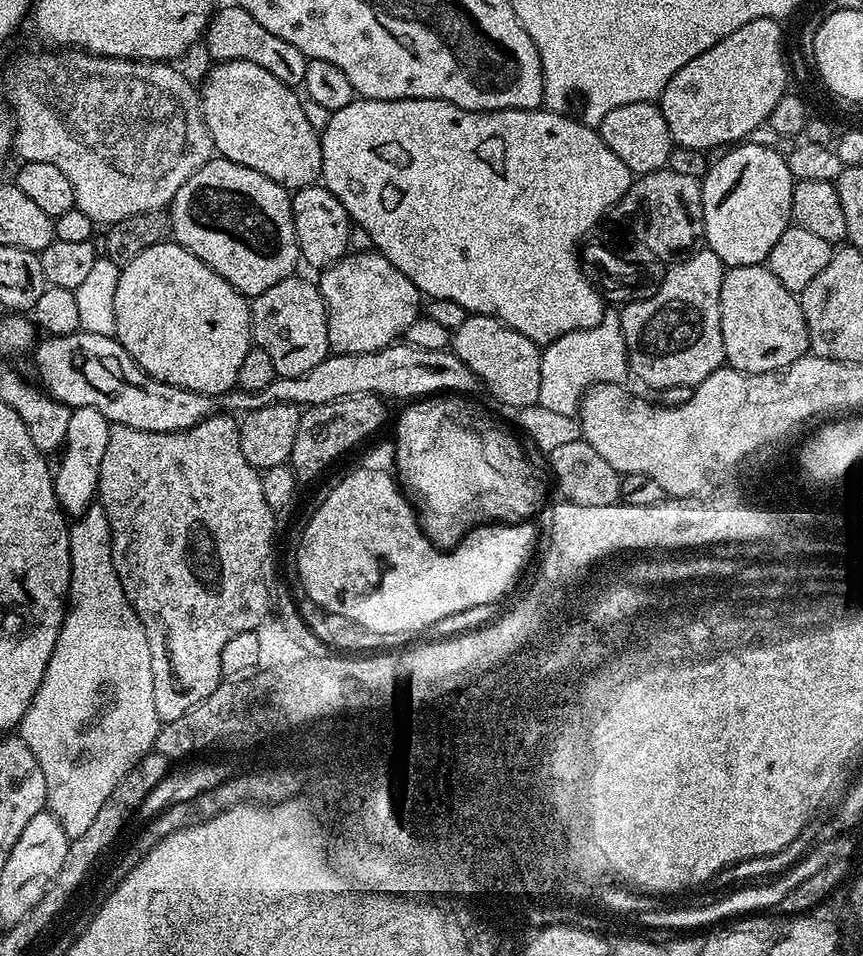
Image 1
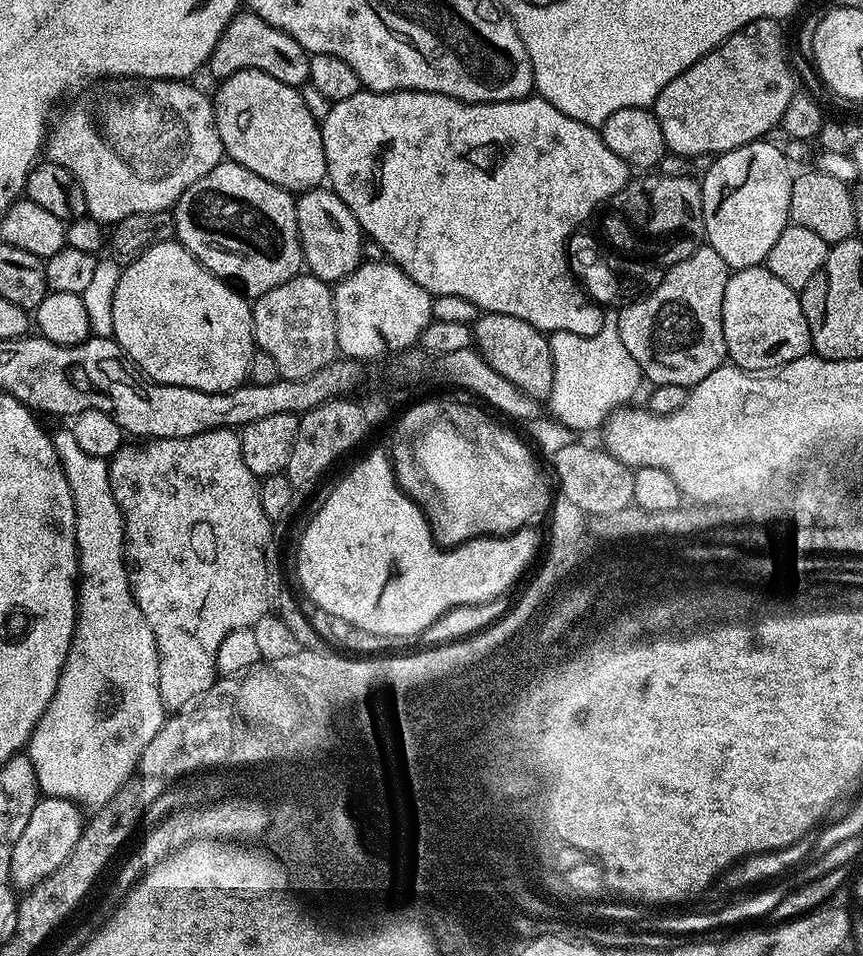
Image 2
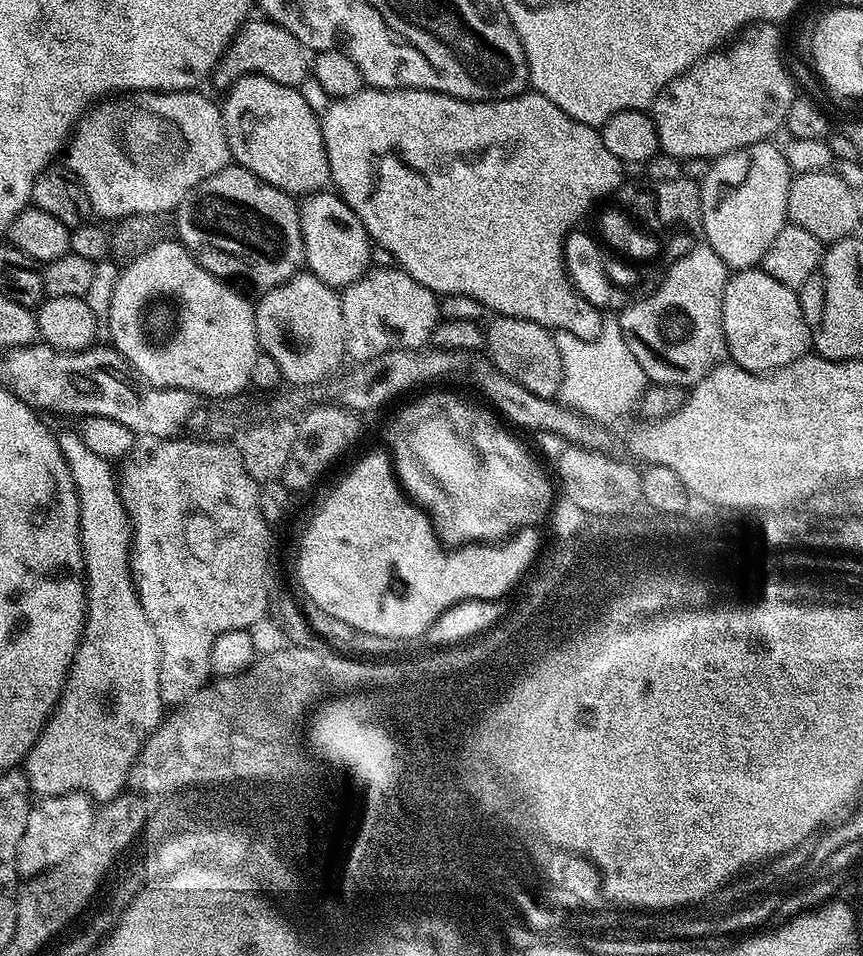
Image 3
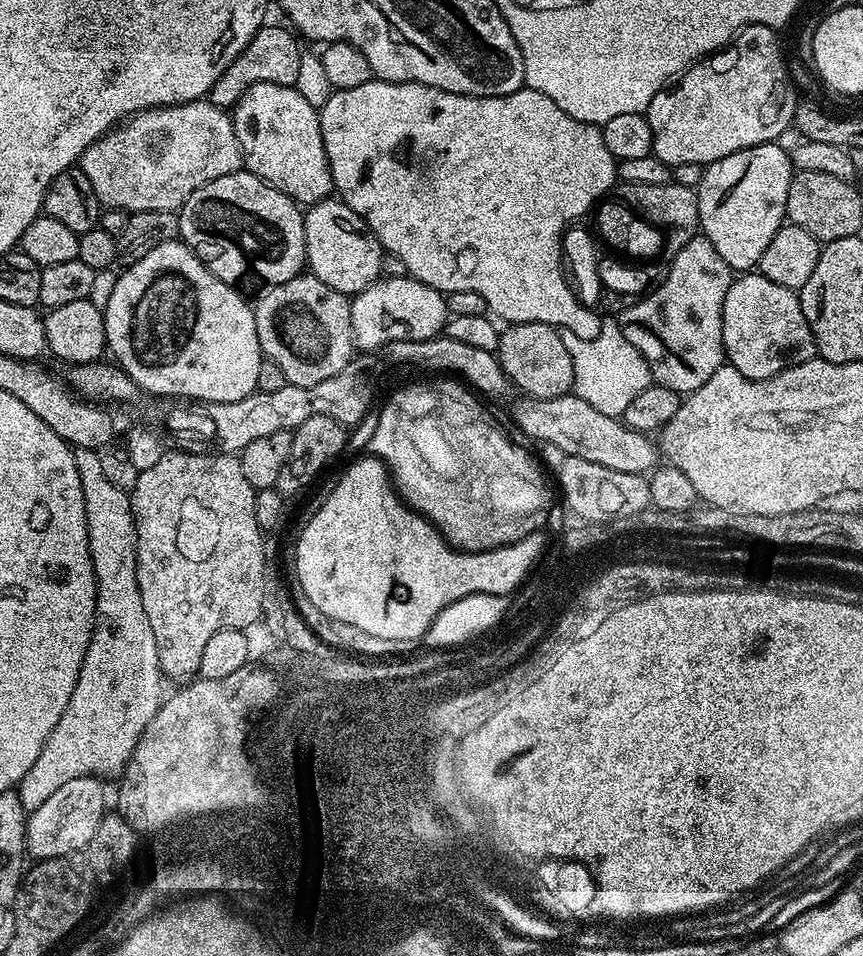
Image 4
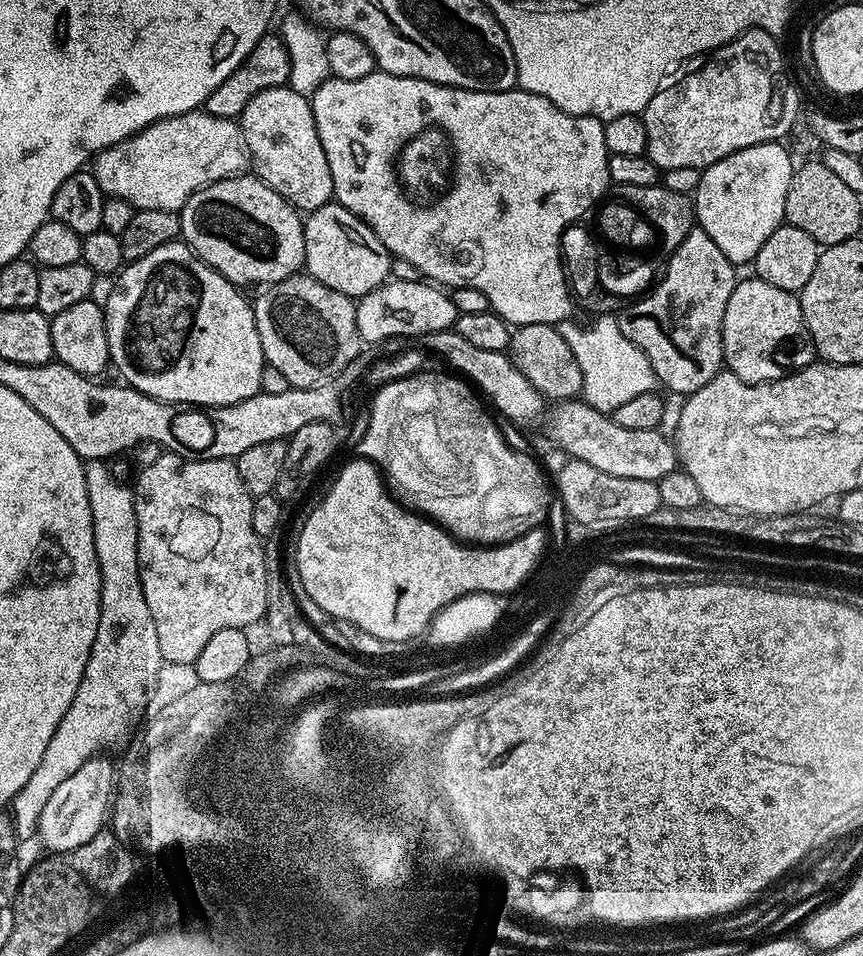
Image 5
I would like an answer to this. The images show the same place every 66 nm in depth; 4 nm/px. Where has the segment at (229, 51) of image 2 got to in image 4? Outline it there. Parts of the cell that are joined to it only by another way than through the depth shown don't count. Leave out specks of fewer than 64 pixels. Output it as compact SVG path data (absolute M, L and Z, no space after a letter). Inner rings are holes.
M268 22L258 29L254 38L250 38L246 50L242 50L242 54L238 54L238 58L234 58L234 62L230 62L230 66L226 66L222 78L218 78L218 82L214 82L214 86L208 91L207 99L211 100L214 106L231 110L242 98L242 94L246 90L250 90L250 86L262 82L270 82L287 88L296 85L298 62L302 55L301 41L287 27L284 28Z

